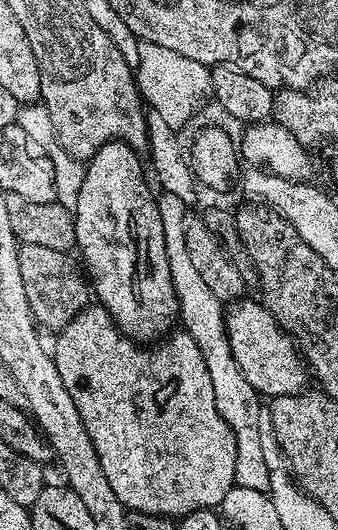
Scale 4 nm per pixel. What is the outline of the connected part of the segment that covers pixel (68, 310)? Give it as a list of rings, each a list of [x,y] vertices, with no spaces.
[[[29,243],[19,244],[19,249],[18,269],[22,269],[22,285],[26,285],[26,301],[30,301],[30,313],[41,328],[49,327],[52,333],[58,333],[83,307],[89,306],[89,280],[82,270],[81,264],[75,258],[72,260],[73,256],[67,251],[45,249],[42,245],[30,245]]]

